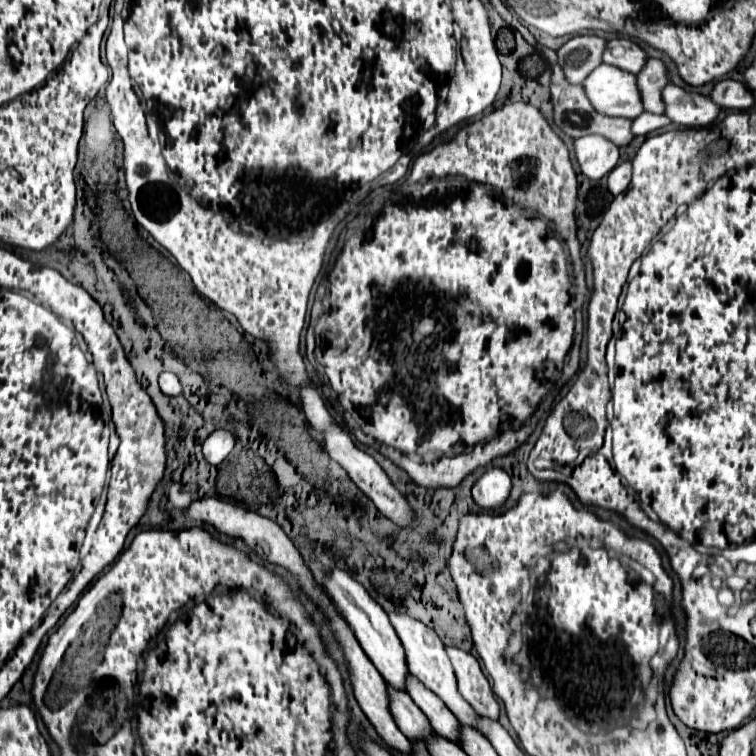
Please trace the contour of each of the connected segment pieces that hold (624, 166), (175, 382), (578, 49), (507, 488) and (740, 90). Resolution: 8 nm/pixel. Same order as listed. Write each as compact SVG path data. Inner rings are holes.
M627 160L627 162L621 162L617 168L613 168L613 172L609 174L607 188L611 194L617 196L629 186L629 182L631 182L631 162Z
M163 372L159 376L159 386L161 386L161 392L165 392L167 396L179 396L183 392L183 386L173 372Z
M581 34L563 44L559 54L559 64L571 84L583 82L601 62L607 40L593 34Z
M501 468L487 470L473 486L473 500L483 510L503 506L509 494L511 494L511 478Z
M737 80L717 82L711 92L711 98L723 108L731 108L731 110L747 110L755 104L753 92L743 82Z

